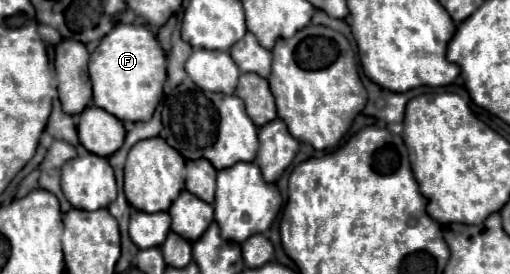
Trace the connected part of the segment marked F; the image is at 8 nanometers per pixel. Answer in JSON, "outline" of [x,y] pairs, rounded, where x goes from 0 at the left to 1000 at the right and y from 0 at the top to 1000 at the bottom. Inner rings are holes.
{"outline":[[[231,84],[176,193],[176,296],[188,391],[227,420],[235,442],[290,442],[318,361],[318,318],[325,296],[325,201],[286,91]]]}

